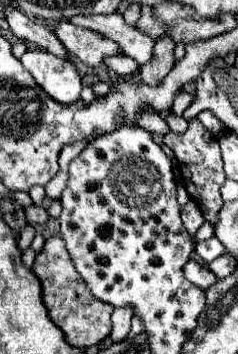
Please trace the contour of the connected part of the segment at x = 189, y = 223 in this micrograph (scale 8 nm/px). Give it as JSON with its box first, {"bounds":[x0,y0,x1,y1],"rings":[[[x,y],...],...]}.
{"bounds":[181,200,203,240],"rings":[[[189,200],[181,208],[181,220],[183,220],[183,226],[187,228],[187,232],[191,232],[191,238],[195,240],[195,234],[197,234],[199,226],[203,224],[203,214],[201,214],[199,204],[195,204],[195,200]]]}

